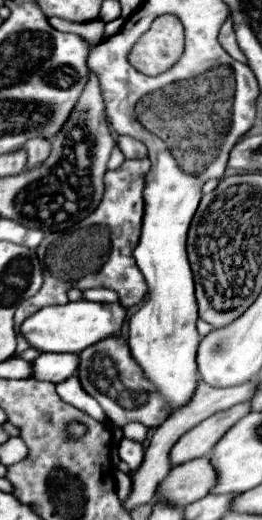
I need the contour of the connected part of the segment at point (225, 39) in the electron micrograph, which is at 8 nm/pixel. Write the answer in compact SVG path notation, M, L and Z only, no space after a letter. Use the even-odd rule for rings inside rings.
M228 17L228 21L222 25L222 29L220 29L220 45L234 57L234 59L238 59L238 61L242 61L242 63L246 63L246 57L242 55L242 51L240 51L240 47L238 47L238 43L236 43L236 35L234 35L234 23L232 23L232 17Z

